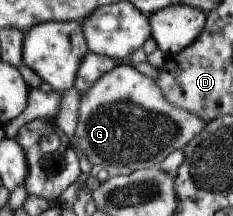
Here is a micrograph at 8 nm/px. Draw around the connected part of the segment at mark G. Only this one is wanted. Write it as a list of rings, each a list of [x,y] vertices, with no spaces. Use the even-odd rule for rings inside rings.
[[[118,62],[112,71],[108,71],[97,79],[92,87],[82,92],[78,123],[76,123],[76,147],[84,153],[92,165],[103,165],[105,168],[130,167],[140,168],[160,167],[163,159],[174,151],[182,150],[192,137],[202,134],[205,124],[198,115],[191,111],[174,107],[152,78],[142,75],[130,62]]]

